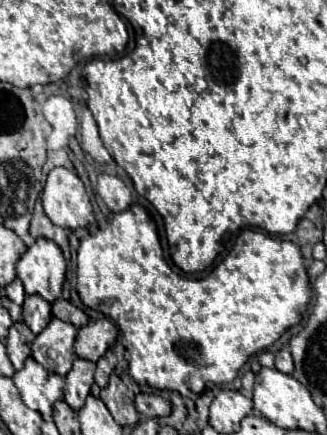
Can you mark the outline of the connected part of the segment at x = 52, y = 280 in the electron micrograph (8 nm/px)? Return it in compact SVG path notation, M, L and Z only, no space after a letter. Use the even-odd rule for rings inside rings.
M39 237L21 255L17 263L17 277L23 281L27 295L37 293L53 303L61 297L65 269L67 263L59 245L51 239Z

